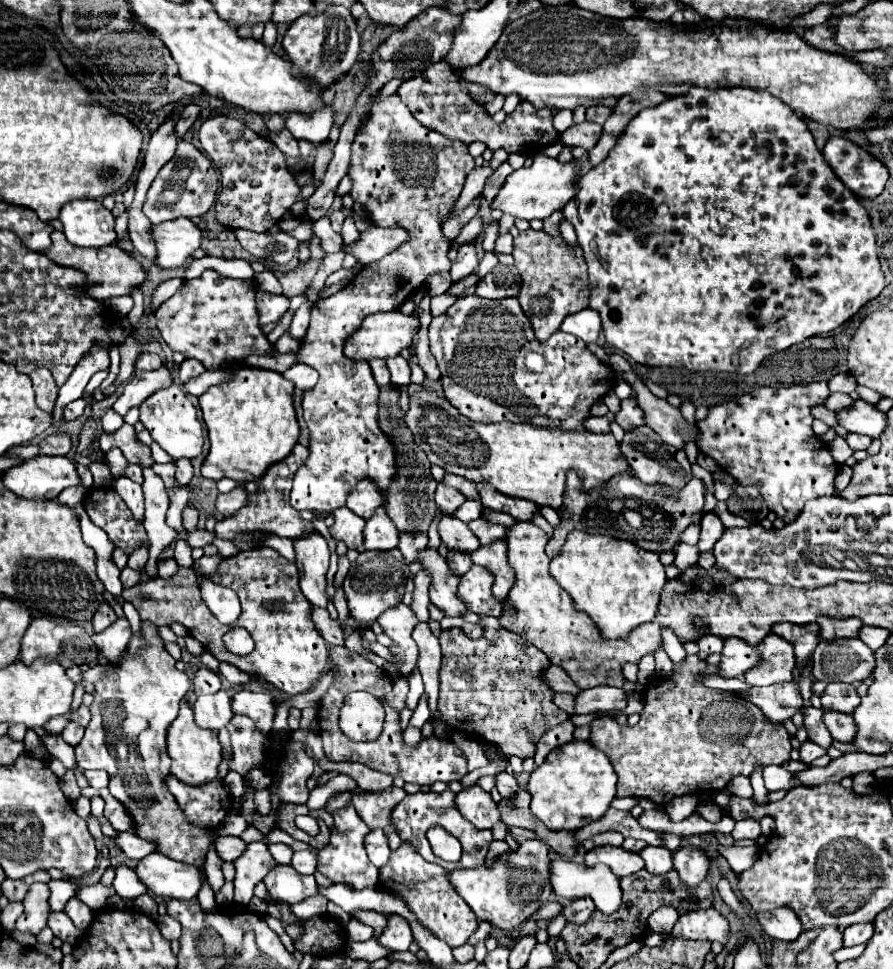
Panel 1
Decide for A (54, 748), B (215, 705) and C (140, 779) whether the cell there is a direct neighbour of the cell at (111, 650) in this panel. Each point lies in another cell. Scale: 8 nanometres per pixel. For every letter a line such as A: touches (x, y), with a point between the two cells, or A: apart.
A: apart
B: apart
C: touches (125, 650)

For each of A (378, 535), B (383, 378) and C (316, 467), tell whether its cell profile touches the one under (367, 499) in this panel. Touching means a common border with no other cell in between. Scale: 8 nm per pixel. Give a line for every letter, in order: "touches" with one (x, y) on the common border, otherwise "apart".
A: touches (373, 512)
B: apart
C: touches (369, 481)

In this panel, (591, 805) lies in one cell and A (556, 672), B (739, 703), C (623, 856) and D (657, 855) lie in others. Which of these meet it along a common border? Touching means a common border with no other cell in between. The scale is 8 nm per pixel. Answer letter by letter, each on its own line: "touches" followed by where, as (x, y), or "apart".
A: apart
B: touches (609, 761)
C: apart
D: apart

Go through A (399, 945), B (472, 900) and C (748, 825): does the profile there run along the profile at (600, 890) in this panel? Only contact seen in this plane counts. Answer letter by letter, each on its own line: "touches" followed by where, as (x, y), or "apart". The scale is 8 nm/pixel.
A: apart
B: touches (549, 874)
C: apart

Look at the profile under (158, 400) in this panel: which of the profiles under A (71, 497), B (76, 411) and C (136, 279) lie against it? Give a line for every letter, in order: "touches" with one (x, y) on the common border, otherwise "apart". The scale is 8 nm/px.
A: apart
B: apart
C: apart

